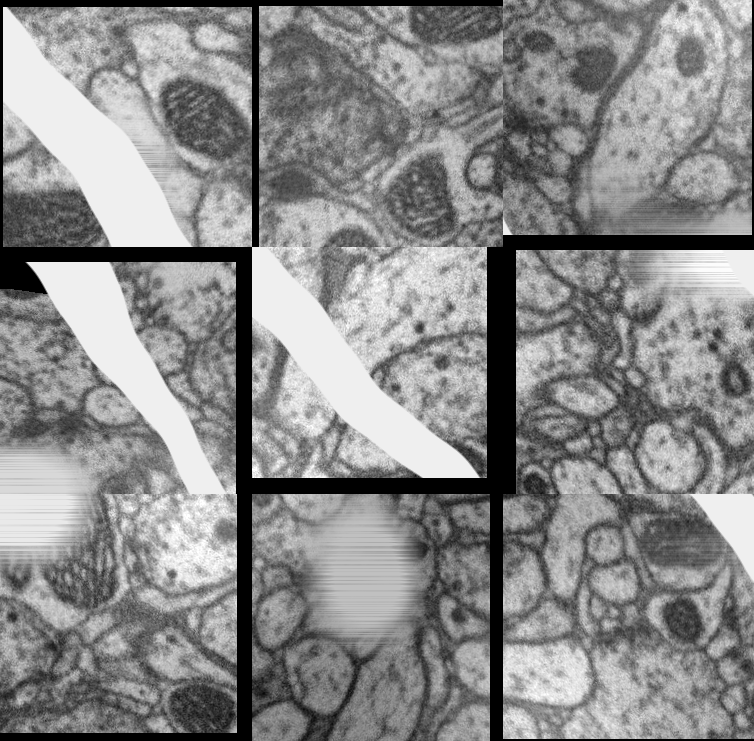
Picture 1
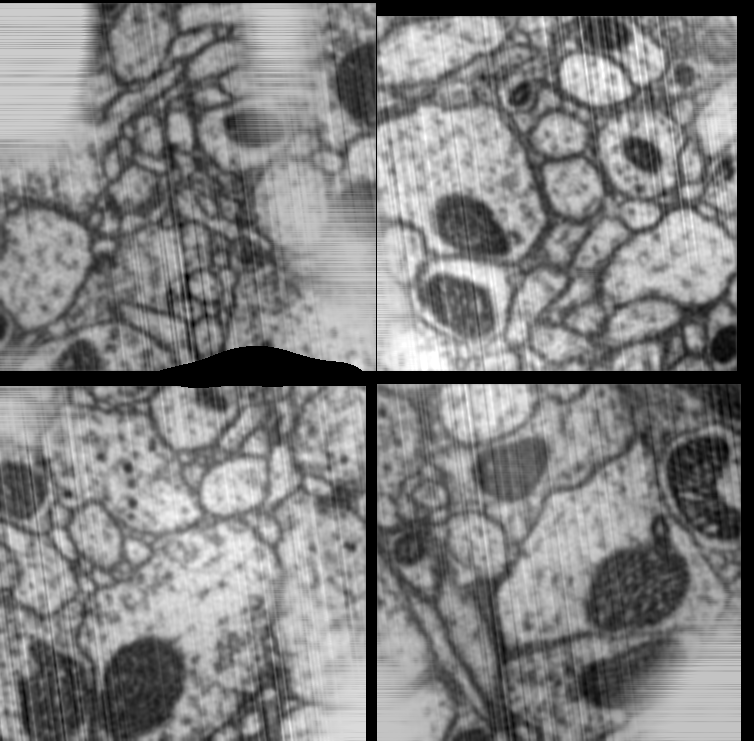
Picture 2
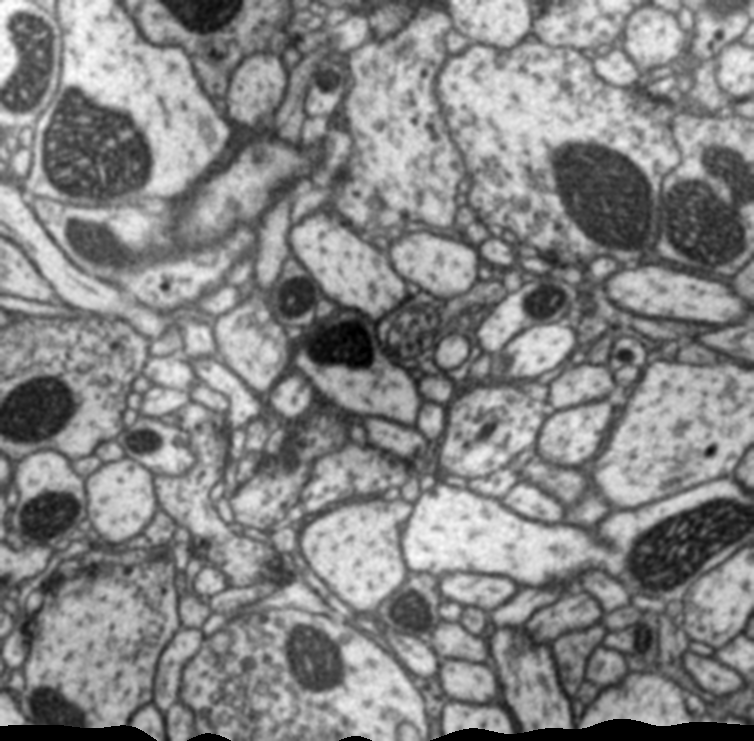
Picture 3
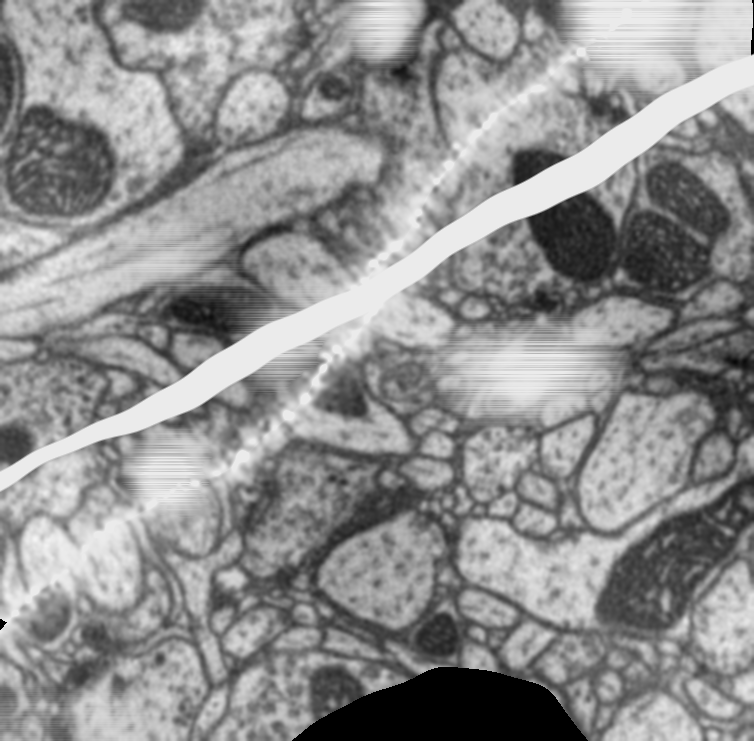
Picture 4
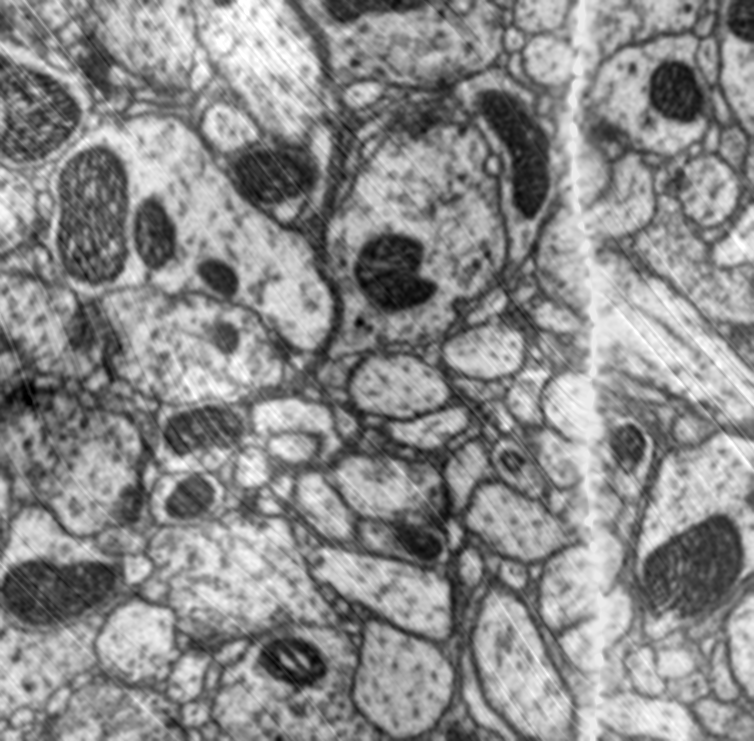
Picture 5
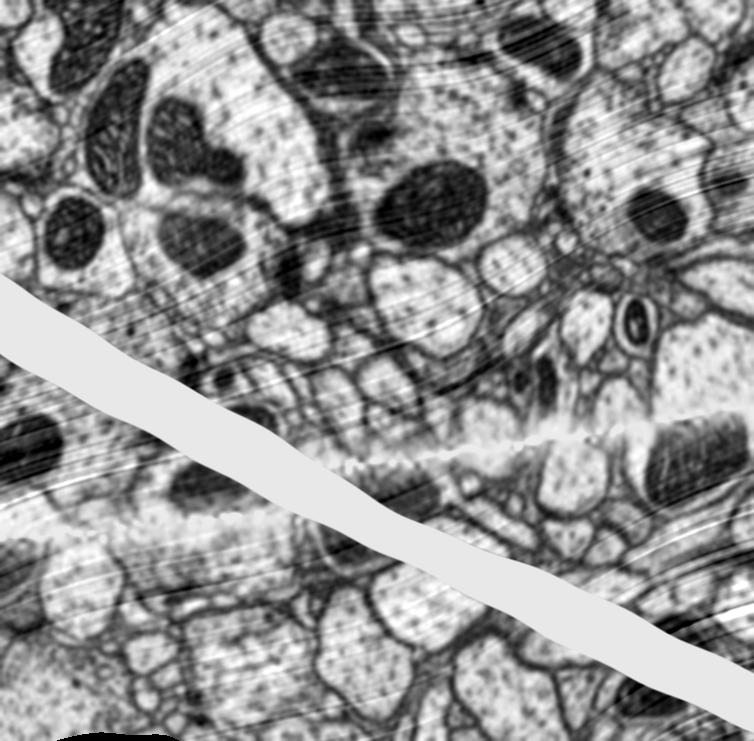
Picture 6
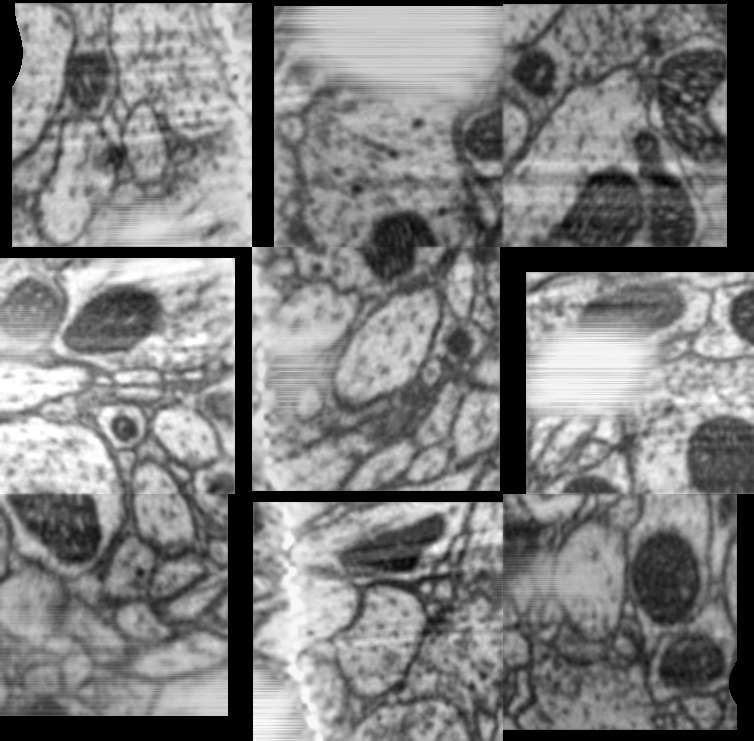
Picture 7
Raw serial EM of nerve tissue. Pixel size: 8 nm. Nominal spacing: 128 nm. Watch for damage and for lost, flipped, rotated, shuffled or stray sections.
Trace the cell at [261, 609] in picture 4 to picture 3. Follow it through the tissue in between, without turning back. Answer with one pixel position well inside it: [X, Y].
[209, 581]

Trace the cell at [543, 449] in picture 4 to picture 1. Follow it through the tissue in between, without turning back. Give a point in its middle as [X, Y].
[322, 678]

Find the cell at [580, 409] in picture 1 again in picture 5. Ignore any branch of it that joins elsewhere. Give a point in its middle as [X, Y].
[551, 318]

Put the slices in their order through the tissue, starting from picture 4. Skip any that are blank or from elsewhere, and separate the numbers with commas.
4, 3, 2, 7, 6, 5, 1

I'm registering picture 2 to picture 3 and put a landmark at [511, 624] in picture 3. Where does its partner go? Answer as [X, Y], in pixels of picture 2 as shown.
[637, 354]

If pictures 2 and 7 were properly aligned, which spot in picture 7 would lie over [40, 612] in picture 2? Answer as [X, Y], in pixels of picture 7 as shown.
[67, 226]

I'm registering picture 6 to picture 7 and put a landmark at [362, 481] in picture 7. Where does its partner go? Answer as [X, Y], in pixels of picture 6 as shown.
[423, 424]

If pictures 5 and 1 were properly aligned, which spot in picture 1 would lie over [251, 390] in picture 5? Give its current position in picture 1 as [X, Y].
[370, 463]

